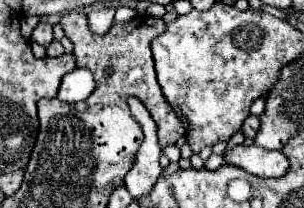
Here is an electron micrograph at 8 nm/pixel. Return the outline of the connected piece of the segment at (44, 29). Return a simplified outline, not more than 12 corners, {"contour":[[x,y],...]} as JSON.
{"contour":[[39,23],[31,39],[47,45],[55,39],[49,23]]}

